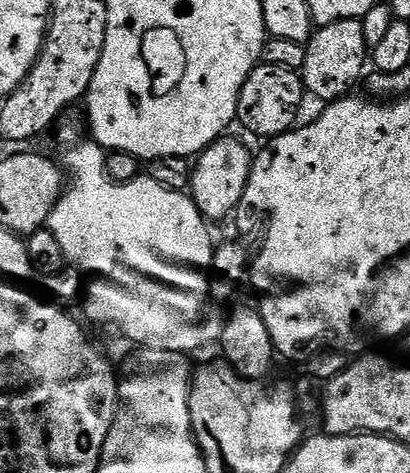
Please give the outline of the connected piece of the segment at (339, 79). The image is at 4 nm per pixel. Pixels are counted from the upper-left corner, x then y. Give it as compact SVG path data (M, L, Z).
M343 19L330 25L322 25L305 45L305 58L300 69L305 91L310 98L318 97L321 103L340 101L348 97L362 80L367 69L367 46L360 20Z

